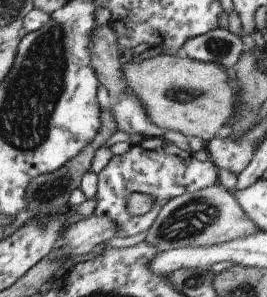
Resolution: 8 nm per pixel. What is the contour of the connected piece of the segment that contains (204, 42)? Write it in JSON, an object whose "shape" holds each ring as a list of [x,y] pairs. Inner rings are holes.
{"shape":[[[218,27],[211,33],[188,41],[183,48],[183,55],[200,62],[218,63],[225,71],[232,73],[247,48],[247,42],[237,34],[228,28]]]}

